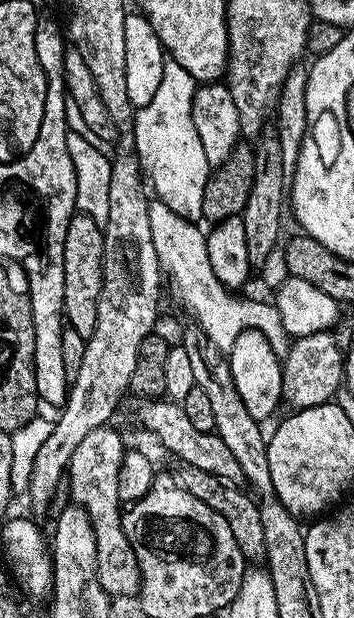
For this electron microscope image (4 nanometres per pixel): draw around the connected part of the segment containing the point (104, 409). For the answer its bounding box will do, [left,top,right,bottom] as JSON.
[25,129,164,516]

